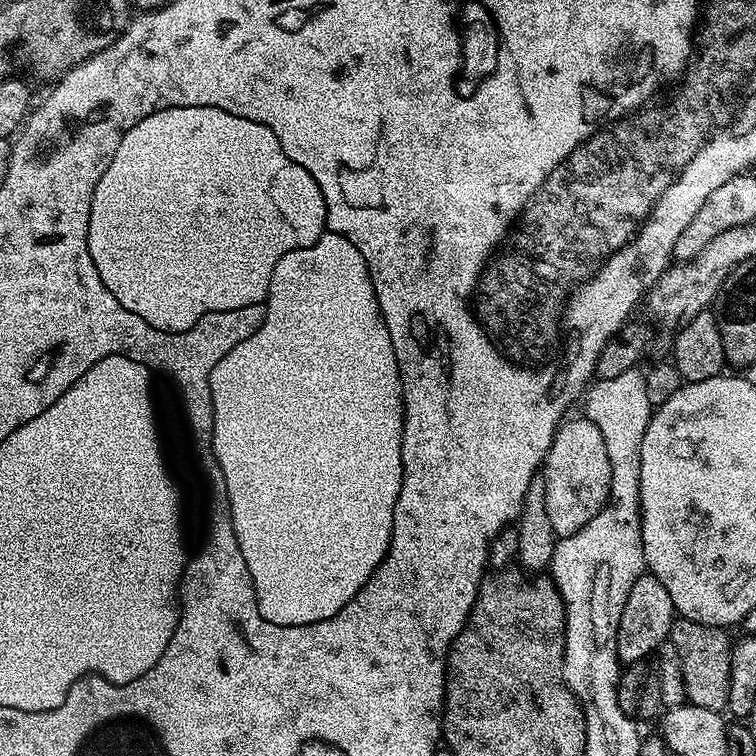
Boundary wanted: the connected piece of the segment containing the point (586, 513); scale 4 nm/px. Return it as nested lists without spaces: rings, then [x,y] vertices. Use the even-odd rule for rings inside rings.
[[[568,418],[557,427],[548,458],[542,465],[542,475],[546,482],[546,514],[550,514],[550,526],[554,526],[557,537],[578,534],[586,522],[590,522],[607,505],[612,494],[610,482],[610,457],[606,454],[606,441],[602,438],[602,430],[594,422],[586,418],[572,420]]]

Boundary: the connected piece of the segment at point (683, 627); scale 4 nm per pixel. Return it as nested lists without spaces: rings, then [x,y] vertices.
[[[676,618],[672,623],[670,642],[678,650],[682,662],[682,678],[686,686],[687,703],[702,706],[706,710],[723,713],[730,698],[730,658],[733,641],[723,628],[706,626],[693,620]]]

